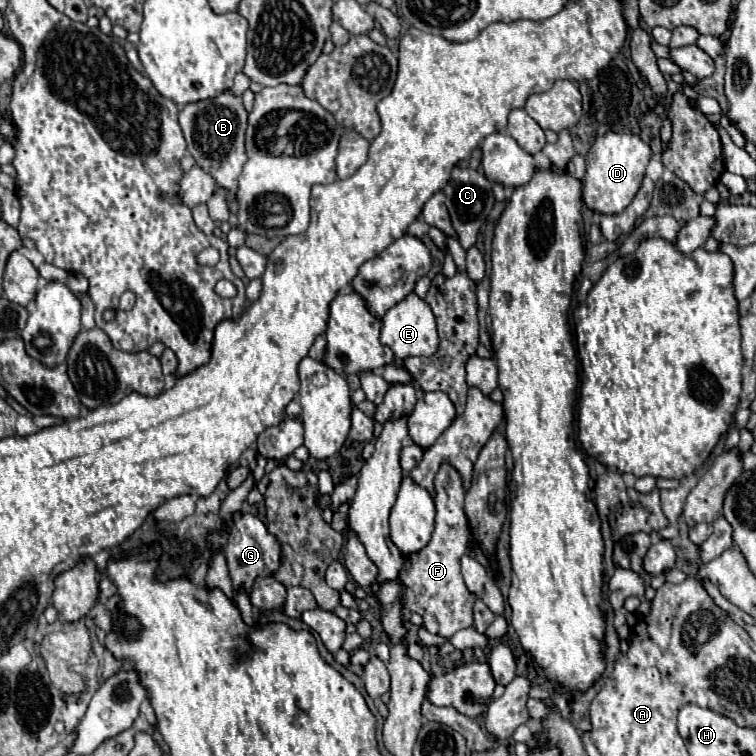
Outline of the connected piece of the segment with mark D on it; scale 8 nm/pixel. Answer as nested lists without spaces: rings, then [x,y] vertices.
[[[606,133],[598,137],[586,153],[586,177],[584,183],[584,205],[600,215],[622,213],[634,199],[644,179],[644,169],[650,161],[650,147],[630,133]]]

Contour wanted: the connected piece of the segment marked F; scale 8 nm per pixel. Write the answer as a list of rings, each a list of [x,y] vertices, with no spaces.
[[[442,465],[434,479],[434,485],[436,485],[434,535],[422,551],[406,557],[406,567],[400,575],[406,587],[404,613],[420,613],[424,619],[424,627],[430,633],[452,637],[456,631],[472,627],[474,595],[466,589],[460,573],[460,557],[466,553],[470,529],[464,513],[464,489],[458,471],[452,465]]]

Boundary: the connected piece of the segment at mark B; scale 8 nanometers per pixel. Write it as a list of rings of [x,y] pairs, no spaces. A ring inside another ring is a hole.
[[[230,89],[214,99],[188,103],[178,117],[188,145],[188,153],[194,157],[198,167],[202,167],[206,173],[214,177],[216,191],[224,193],[230,213],[238,213],[238,201],[236,201],[238,175],[242,171],[242,165],[246,163],[246,145],[244,145],[246,117],[248,113],[242,105],[242,97],[234,95]]]

